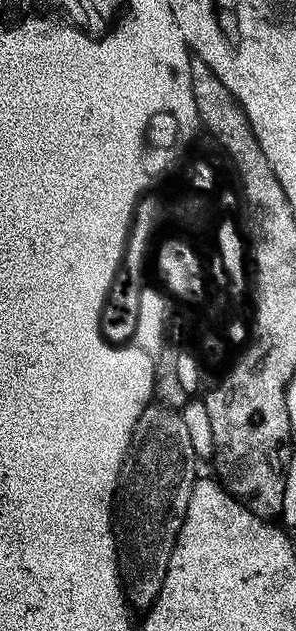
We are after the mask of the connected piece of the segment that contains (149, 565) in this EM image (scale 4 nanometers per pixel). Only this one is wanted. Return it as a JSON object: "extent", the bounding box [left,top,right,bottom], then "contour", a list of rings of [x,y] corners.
{"extent":[114,403,197,611],"contour":[[[148,403],[137,419],[131,436],[131,450],[123,462],[121,492],[117,497],[117,528],[114,530],[123,588],[128,602],[140,611],[151,608],[165,583],[165,571],[169,571],[169,559],[173,555],[177,535],[187,514],[189,495],[197,480],[197,458],[182,412],[178,408],[170,409],[167,405],[155,404]]]}

